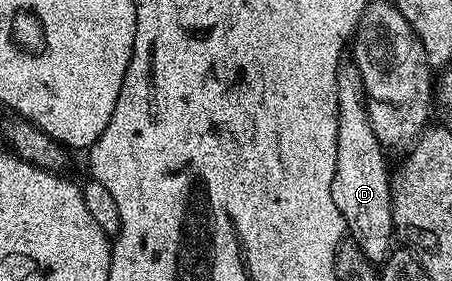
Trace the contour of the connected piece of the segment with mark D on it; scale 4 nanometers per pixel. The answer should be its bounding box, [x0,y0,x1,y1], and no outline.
[332,61,396,265]

